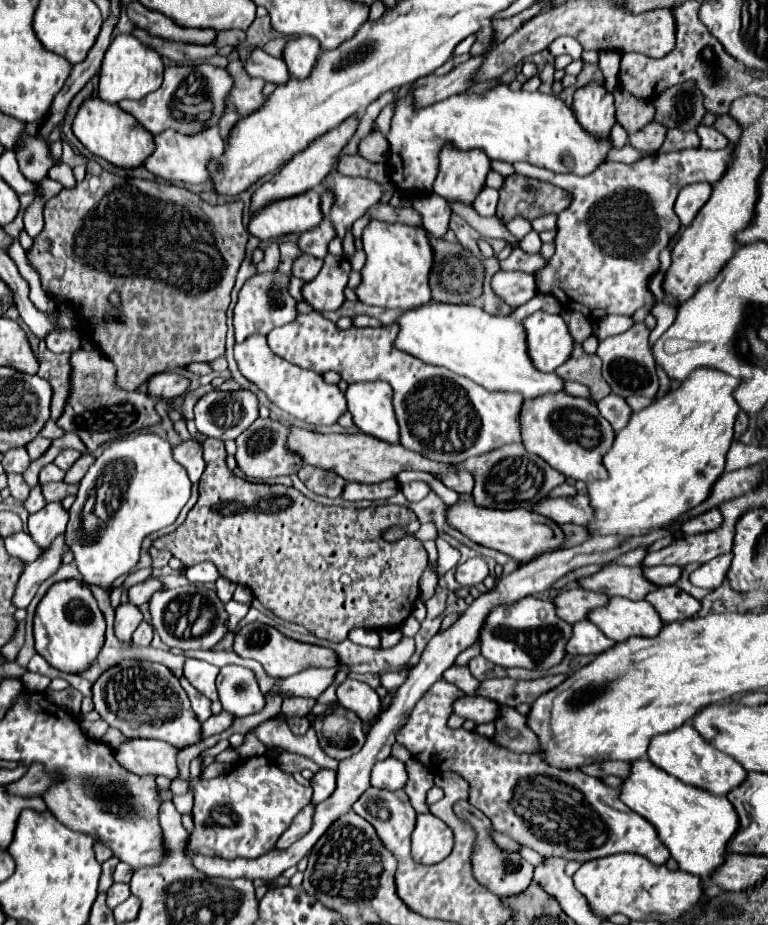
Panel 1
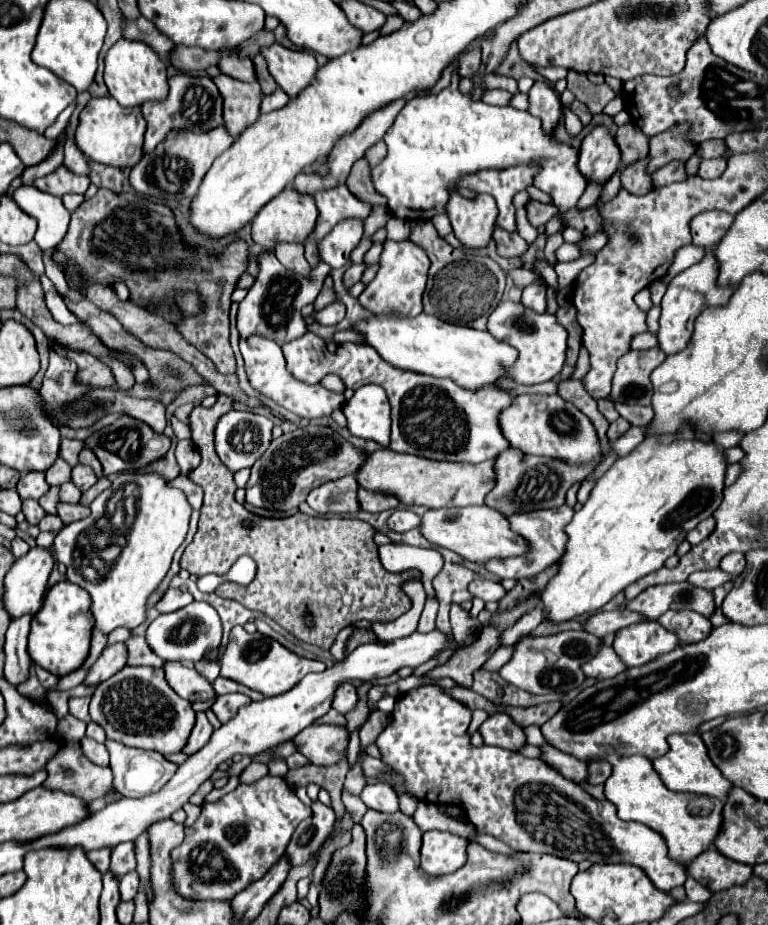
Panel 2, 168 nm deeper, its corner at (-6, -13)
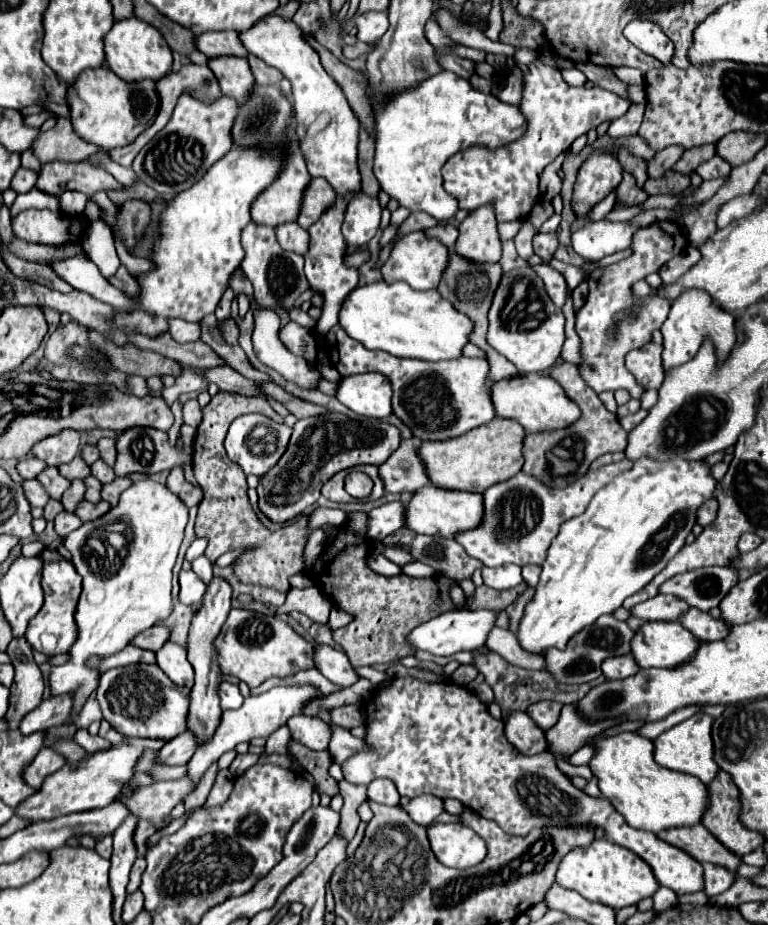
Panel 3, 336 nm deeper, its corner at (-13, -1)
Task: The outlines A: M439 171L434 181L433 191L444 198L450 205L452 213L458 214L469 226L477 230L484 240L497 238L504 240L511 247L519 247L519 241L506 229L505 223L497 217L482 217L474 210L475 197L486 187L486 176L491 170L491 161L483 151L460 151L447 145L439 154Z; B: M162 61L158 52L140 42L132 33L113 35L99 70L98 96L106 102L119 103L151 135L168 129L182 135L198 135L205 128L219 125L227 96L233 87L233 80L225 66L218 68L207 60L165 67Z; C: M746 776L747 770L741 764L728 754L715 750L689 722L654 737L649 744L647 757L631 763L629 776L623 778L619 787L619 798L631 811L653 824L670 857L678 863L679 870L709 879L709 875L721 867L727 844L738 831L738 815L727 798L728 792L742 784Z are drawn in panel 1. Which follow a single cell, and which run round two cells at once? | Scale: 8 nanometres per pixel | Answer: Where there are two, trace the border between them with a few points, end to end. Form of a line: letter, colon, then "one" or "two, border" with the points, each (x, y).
A: two, border (449, 204), (453, 201), (458, 201), (472, 205)
B: two, border (165, 67), (162, 82), (154, 91), (140, 99), (124, 98), (119, 103)
C: two, border (646, 757), (661, 769), (685, 783), (690, 783), (711, 793), (726, 795)

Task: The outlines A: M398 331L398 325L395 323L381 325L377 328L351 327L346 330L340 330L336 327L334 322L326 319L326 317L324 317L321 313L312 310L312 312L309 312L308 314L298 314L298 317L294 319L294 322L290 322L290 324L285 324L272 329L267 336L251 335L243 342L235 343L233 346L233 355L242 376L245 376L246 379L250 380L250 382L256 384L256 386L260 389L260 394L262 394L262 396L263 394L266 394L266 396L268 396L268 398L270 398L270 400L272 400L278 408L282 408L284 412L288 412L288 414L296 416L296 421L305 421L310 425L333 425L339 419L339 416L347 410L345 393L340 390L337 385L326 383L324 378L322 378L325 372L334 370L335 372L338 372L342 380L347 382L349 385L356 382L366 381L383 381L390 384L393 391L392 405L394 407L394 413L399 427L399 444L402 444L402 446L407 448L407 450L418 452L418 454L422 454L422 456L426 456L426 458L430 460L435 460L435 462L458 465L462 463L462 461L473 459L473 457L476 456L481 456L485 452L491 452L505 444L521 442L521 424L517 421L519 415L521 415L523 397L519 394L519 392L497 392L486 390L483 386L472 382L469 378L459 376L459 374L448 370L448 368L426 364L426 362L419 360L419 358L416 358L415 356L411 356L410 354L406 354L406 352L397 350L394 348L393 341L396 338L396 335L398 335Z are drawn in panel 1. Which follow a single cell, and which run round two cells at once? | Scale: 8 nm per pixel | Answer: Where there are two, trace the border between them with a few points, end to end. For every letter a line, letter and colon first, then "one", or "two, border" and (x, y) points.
A: two, border (267, 336), (267, 344), (276, 354), (299, 367), (322, 374)

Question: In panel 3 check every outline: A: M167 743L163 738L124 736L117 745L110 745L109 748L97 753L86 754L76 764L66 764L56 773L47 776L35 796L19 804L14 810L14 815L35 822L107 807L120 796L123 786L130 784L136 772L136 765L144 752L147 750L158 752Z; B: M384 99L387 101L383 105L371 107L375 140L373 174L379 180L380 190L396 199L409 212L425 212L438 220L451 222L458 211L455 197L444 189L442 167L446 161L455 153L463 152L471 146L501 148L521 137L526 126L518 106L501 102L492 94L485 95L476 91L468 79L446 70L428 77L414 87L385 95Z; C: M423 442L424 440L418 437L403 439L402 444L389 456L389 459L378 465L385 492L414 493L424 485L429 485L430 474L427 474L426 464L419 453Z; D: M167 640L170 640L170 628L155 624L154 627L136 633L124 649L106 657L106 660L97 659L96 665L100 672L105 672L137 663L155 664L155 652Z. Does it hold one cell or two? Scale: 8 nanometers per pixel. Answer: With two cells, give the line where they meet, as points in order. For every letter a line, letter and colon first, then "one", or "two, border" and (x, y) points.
A: one
B: one
C: one
D: two, border (127, 644), (141, 648), (154, 652)

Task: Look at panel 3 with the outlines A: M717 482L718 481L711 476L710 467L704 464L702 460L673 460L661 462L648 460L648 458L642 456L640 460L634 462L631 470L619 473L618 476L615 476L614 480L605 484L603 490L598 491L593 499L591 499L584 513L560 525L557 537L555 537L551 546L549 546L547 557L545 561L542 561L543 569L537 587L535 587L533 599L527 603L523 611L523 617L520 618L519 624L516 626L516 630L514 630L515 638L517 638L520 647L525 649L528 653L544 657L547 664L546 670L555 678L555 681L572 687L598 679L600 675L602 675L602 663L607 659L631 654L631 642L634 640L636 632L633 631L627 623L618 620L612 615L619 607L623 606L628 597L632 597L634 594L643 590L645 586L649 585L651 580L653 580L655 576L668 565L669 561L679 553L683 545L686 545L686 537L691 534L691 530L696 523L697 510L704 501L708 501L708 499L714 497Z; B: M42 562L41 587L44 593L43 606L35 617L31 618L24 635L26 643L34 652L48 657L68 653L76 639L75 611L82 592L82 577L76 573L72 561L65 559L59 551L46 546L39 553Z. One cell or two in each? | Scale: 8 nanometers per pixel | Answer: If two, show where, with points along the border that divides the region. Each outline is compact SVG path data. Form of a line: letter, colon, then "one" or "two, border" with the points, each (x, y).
A: two, border (611, 616), (602, 615), (577, 632), (564, 648), (549, 648), (542, 656)
B: one

